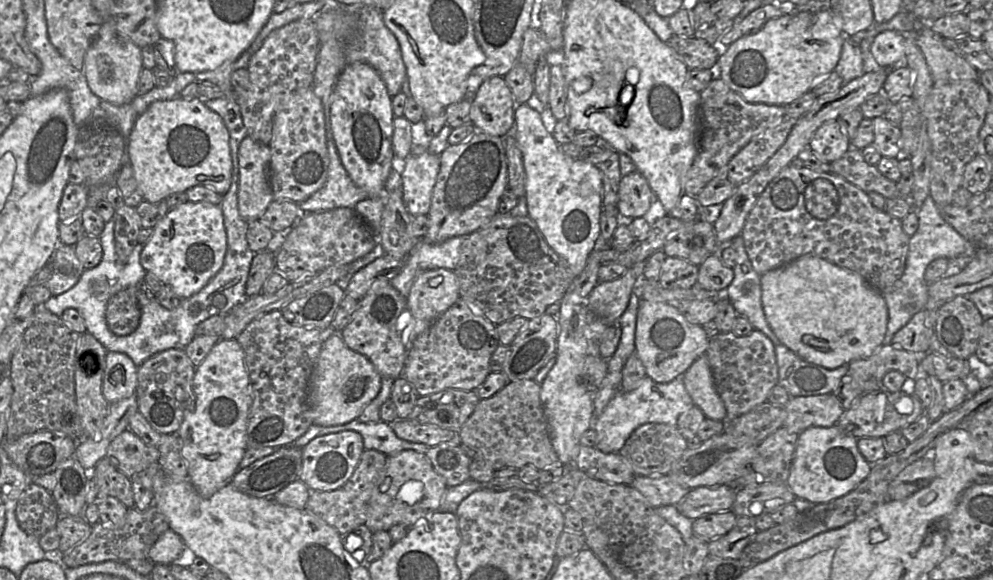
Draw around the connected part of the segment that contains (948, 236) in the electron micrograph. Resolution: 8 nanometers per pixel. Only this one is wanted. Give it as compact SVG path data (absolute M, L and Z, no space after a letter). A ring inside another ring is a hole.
M929 195L918 210L918 218L918 229L910 238L905 270L892 286L882 291L888 307L888 325L883 345L891 344L895 333L904 327L916 313L925 309L929 299L929 284L925 281L924 275L927 266L932 261L941 257L951 259L976 254L975 247L943 219L937 204Z

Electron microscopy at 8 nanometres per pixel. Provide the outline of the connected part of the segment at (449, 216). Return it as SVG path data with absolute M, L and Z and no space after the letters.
M475 131L467 140L449 144L440 156L440 170L432 192L426 241L442 243L486 226L498 212L501 196L508 188L504 139Z

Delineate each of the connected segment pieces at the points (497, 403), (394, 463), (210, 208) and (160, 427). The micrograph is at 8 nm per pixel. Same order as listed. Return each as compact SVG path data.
M534 379L514 380L492 397L480 399L473 413L459 429L461 443L479 451L484 461L495 471L504 467L521 469L527 464L531 464L539 470L564 465L559 462L551 443L548 424L540 400L540 386Z
M404 450L395 455L386 455L383 477L374 484L368 504L365 525L374 533L389 531L396 524L414 526L417 521L437 511L447 489L445 479L433 468L426 454Z
M186 201L169 209L152 228L152 235L143 245L140 263L146 272L153 273L180 298L199 292L220 270L227 250L227 236L220 205L209 202Z
M170 348L144 361L137 372L138 412L160 434L177 433L184 417L194 408L192 390L195 366L184 349Z

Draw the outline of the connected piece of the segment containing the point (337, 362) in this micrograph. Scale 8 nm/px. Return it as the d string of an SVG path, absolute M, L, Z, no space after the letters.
M335 332L324 342L311 373L308 406L311 412L312 424L336 426L358 419L365 407L378 395L381 389L381 379L368 358L348 348L340 334Z

